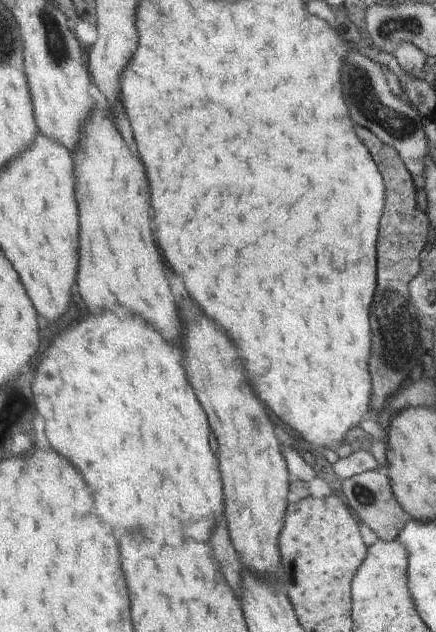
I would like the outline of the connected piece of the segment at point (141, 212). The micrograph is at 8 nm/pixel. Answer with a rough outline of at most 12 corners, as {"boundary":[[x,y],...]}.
{"boundary":[[89,112],[74,151],[84,302],[182,324],[144,166]]}

